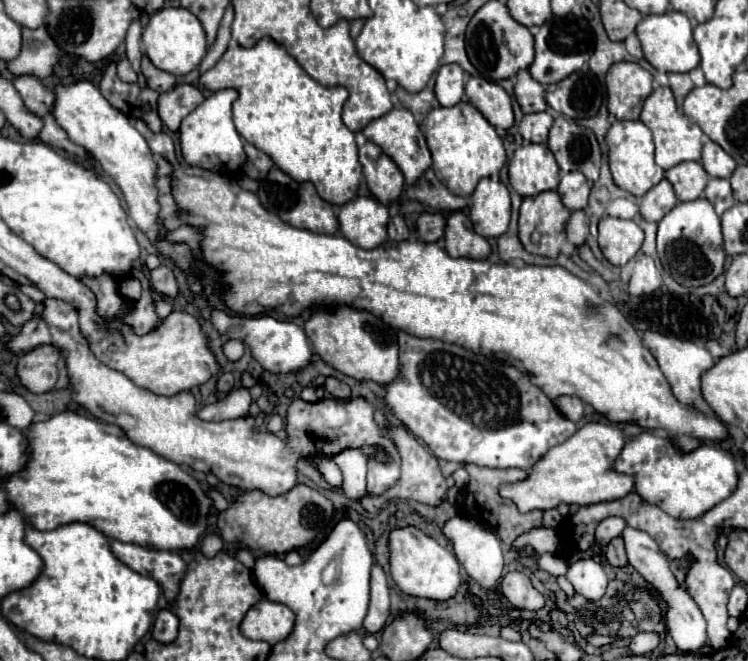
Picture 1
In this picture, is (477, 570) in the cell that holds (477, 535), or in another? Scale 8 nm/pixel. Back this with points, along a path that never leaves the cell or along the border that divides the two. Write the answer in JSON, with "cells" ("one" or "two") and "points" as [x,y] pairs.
{"cells":"one","points":[[472,553]]}

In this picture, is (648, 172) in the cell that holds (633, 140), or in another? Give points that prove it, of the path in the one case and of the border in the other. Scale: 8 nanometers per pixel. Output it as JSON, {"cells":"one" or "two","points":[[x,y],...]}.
{"cells":"one","points":[[639,157]]}

